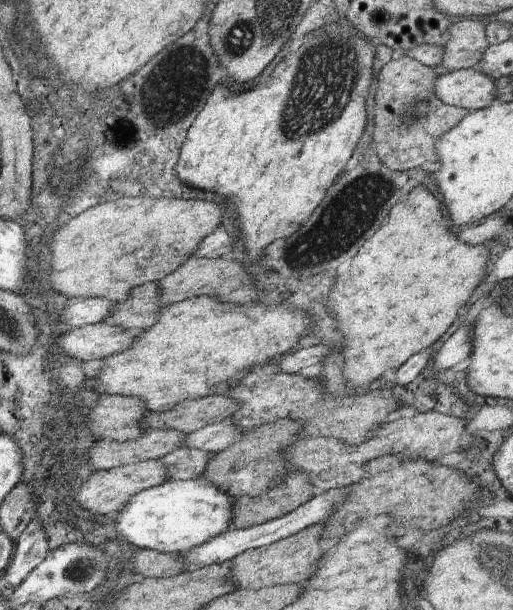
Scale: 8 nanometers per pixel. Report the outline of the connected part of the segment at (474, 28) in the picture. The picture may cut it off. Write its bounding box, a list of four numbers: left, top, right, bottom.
[441,19,490,72]

